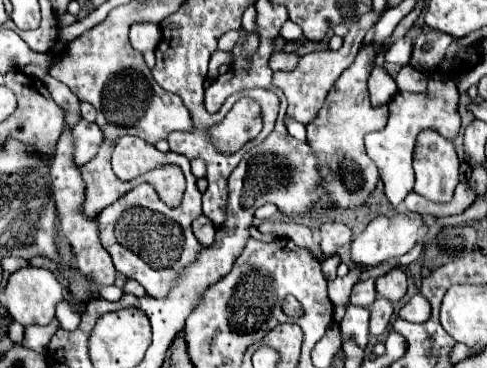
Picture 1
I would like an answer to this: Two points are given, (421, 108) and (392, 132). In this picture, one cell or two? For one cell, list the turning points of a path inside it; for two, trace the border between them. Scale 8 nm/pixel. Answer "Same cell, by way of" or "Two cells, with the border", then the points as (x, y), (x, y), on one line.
Same cell, by way of (404, 117)

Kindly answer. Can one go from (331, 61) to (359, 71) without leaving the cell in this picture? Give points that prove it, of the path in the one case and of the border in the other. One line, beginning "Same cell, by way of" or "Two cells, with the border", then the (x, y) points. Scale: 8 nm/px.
Two cells, with the border (325, 101), (329, 91), (332, 90), (333, 85), (343, 74), (343, 71), (353, 64), (364, 42)

